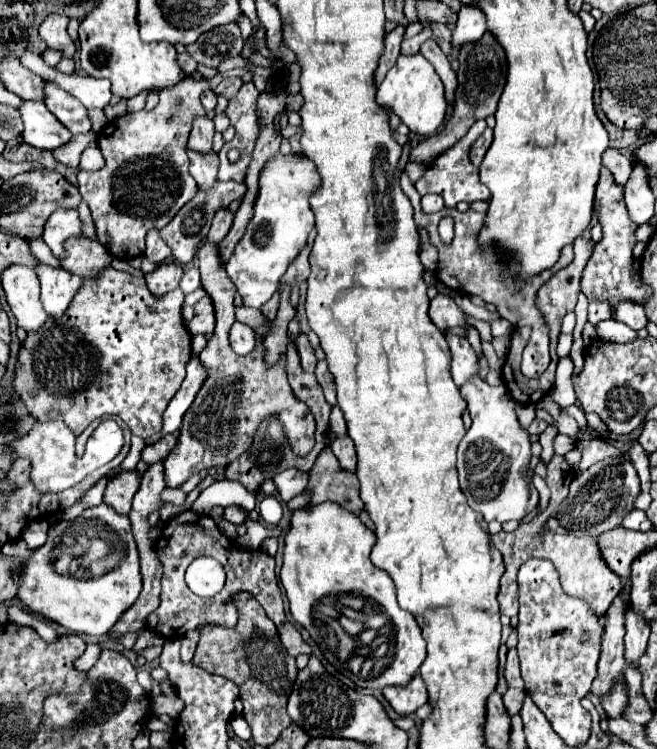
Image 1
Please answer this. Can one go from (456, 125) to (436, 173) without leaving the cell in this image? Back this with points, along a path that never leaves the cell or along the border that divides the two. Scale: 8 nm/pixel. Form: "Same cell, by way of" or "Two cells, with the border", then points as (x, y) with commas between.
Two cells, with the border (427, 165), (433, 158), (438, 157), (438, 155), (453, 147), (464, 135), (467, 135), (470, 127), (476, 121), (486, 120)

